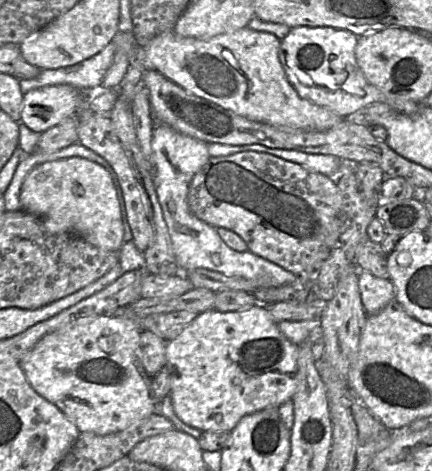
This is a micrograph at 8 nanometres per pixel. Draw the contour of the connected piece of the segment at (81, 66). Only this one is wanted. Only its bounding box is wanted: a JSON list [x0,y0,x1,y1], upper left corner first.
[19,42,115,95]

